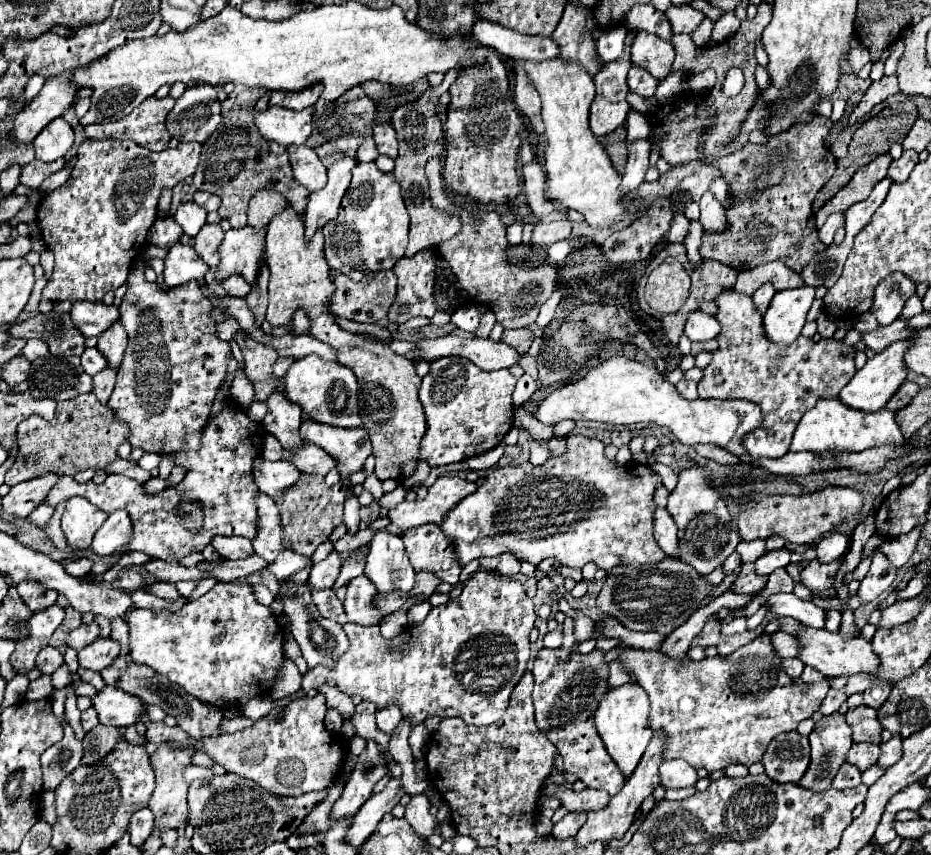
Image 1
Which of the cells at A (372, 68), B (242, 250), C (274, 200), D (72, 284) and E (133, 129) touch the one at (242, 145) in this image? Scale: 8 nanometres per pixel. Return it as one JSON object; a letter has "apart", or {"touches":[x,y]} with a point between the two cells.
{"A":{"touches":[252,86]},"B":{"touches":[239,227]},"C":{"touches":[260,190]},"D":{"touches":[198,160]},"E":"apart"}

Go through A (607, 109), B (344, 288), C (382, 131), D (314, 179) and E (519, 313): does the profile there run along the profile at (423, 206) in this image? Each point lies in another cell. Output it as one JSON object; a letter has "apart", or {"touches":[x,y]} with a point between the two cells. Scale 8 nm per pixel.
{"A":"apart","B":"apart","C":{"touches":[396,139]},"D":"apart","E":{"touches":[452,236]}}

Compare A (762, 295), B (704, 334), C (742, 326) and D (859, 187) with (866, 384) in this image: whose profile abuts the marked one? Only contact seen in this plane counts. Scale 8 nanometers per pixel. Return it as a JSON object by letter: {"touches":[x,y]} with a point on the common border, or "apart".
{"A":"apart","B":"apart","C":{"touches":[847,383]},"D":"apart"}

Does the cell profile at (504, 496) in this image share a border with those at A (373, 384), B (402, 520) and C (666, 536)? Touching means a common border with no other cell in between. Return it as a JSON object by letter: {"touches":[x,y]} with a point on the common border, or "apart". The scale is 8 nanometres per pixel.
{"A":"apart","B":{"touches":[457,504]},"C":{"touches":[654,536]}}

